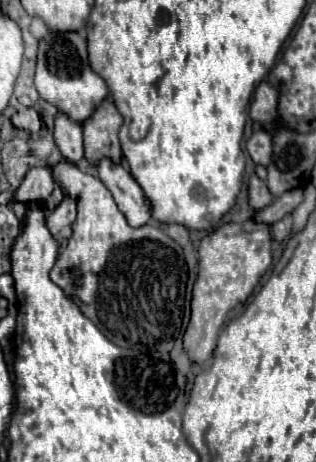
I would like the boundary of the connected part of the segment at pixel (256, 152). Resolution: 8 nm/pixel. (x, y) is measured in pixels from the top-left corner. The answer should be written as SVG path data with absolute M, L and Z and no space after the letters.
M255 132L247 144L245 144L251 160L255 164L261 164L261 166L267 166L271 162L271 152L273 152L273 142L271 142L271 136L267 132Z

